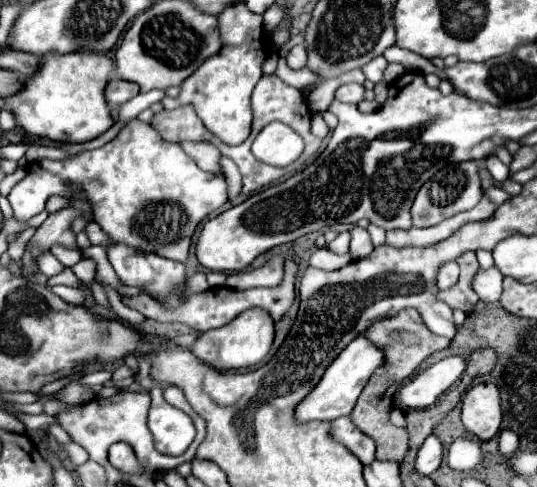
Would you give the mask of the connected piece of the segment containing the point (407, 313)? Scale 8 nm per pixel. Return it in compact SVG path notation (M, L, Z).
M404 309L392 319L380 319L376 323L372 323L372 327L366 331L366 335L368 335L368 339L372 339L376 345L380 345L384 349L386 361L384 361L384 367L380 367L380 371L376 371L376 375L372 375L370 383L364 387L350 417L360 427L360 431L364 431L366 435L370 435L376 441L376 459L378 461L402 463L402 459L406 457L406 451L408 451L408 431L398 429L390 423L390 411L394 407L394 393L398 391L402 381L406 377L410 377L412 371L418 369L420 363L428 355L432 355L434 351L446 349L450 345L450 341L446 337L432 335L430 329L422 323L422 317L416 309Z

